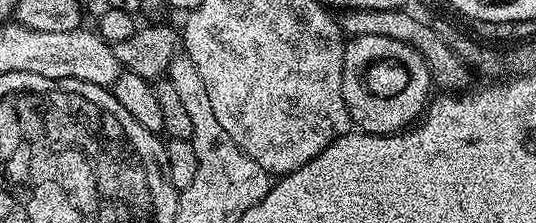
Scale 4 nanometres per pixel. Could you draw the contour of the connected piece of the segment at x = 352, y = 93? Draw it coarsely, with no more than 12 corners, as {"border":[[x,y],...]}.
{"border":[[349,38],[342,97],[361,132],[395,135],[433,90],[424,58]]}

